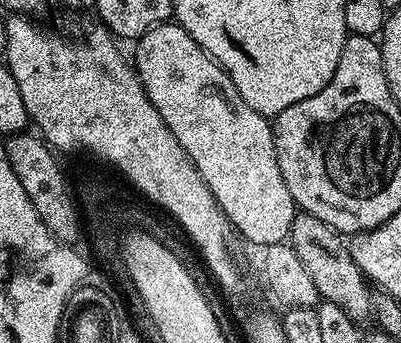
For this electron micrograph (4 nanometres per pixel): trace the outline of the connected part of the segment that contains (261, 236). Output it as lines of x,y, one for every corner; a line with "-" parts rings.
178,23
153,27
138,38
136,45
139,46
135,49
133,64
147,97
197,167
201,179
205,179
232,230
258,247
284,244
290,238
297,206
293,195
289,195
289,187
285,187
285,179
281,179
281,167
277,167
272,122
240,99
237,87
233,87
225,70

